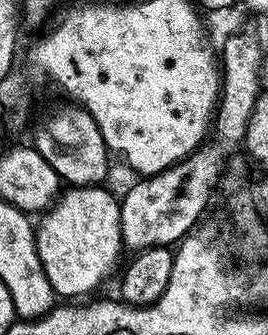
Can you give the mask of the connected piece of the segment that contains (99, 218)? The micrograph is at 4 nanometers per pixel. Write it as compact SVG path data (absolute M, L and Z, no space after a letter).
M83 185L66 188L40 221L35 229L37 254L58 298L84 298L81 297L84 293L99 288L101 280L112 275L113 264L123 253L121 207L118 198L113 198L105 187Z

